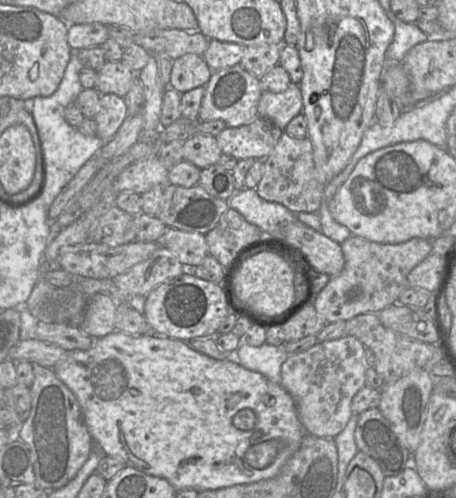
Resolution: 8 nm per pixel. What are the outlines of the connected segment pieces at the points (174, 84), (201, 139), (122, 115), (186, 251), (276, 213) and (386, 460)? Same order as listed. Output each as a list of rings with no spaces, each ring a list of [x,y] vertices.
[[[185,54],[173,59],[169,86],[182,94],[206,86],[213,71],[202,56]]]
[[[195,134],[183,142],[183,160],[200,169],[216,164],[221,155],[215,136]]]
[[[101,94],[98,111],[94,117],[97,136],[103,141],[110,140],[128,116],[123,97],[116,94]]]
[[[168,227],[158,243],[172,251],[188,269],[201,264],[209,254],[205,234],[199,232],[187,232]]]
[[[253,188],[237,190],[228,200],[228,204],[246,221],[258,226],[264,235],[279,237],[280,227],[296,219],[295,213],[282,204],[262,199]]]
[[[378,408],[368,409],[359,415],[355,443],[358,451],[377,461],[385,477],[401,474],[412,454],[400,445]]]

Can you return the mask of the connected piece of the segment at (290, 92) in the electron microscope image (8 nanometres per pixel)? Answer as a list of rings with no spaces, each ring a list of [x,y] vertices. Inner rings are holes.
[[[293,82],[281,93],[264,91],[258,102],[259,117],[271,121],[282,130],[302,111],[303,99],[300,86]]]

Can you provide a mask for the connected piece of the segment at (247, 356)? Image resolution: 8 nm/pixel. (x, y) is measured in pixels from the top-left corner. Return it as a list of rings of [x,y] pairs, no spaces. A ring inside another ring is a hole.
[[[242,343],[234,352],[227,353],[229,360],[277,384],[281,382],[281,368],[289,356],[283,346],[273,346],[268,343],[259,347]]]

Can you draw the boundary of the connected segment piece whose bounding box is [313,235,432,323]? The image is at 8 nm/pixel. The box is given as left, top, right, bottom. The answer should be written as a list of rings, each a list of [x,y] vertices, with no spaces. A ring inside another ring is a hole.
[[[350,236],[341,243],[345,260],[343,270],[332,275],[314,298],[313,305],[318,315],[326,323],[334,323],[360,314],[378,314],[393,304],[400,304],[398,299],[408,288],[408,274],[432,253],[431,241],[413,238],[399,244],[384,244]]]

